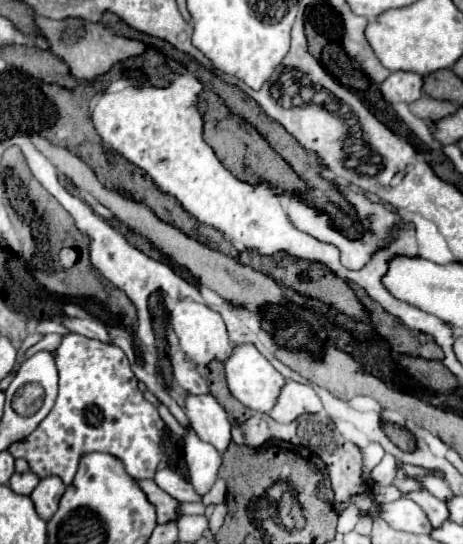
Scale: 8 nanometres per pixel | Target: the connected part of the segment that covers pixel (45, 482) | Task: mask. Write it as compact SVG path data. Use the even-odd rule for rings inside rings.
M52 475L52 477L44 477L38 487L32 491L30 499L34 501L34 507L36 507L36 513L44 519L44 521L50 521L50 517L58 511L58 503L60 503L60 497L64 495L66 491L66 485L62 483L60 477Z

